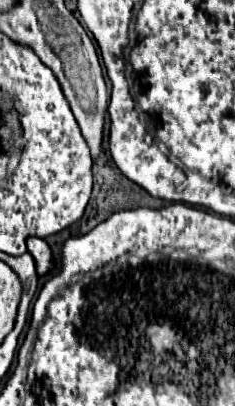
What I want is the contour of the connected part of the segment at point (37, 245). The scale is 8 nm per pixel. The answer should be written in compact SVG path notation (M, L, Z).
M29 237L27 239L27 249L35 259L37 273L45 275L49 271L49 267L51 267L51 249L49 249L49 245L39 237Z

